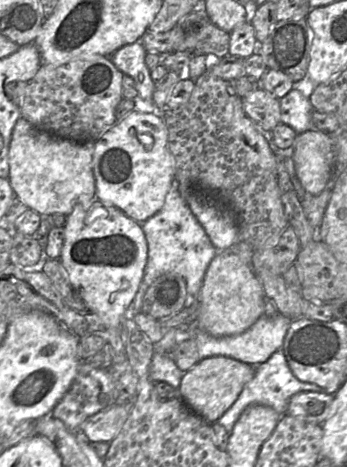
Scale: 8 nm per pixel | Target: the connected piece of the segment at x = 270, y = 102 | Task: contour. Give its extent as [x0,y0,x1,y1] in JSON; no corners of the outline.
[242,88,281,133]

